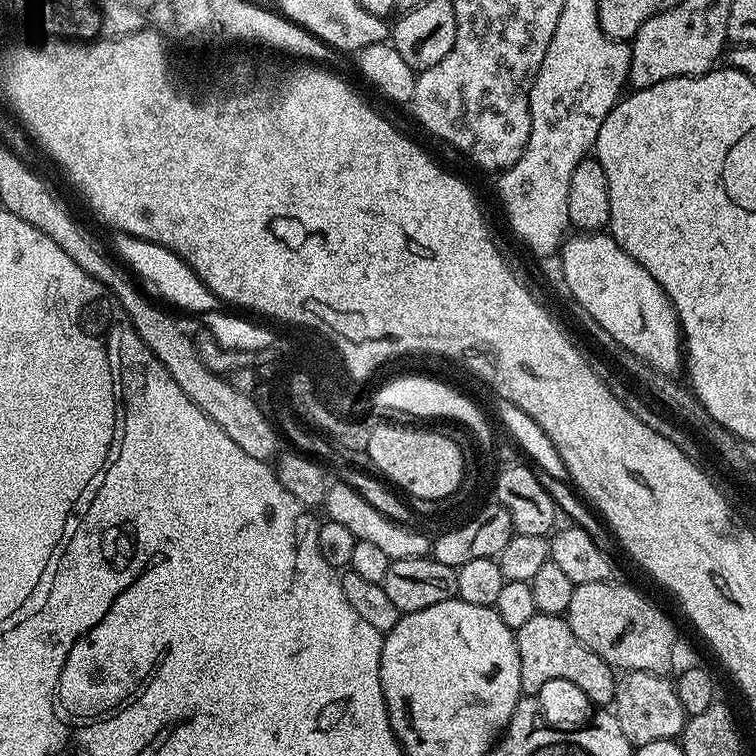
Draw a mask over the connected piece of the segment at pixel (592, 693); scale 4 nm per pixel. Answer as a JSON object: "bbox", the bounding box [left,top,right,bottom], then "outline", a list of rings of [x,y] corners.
{"bbox":[515,614,618,706],"outline":[[[538,614],[526,622],[526,626],[515,629],[518,646],[518,662],[522,670],[520,690],[523,695],[536,696],[546,682],[554,678],[566,678],[566,682],[574,682],[586,698],[594,706],[608,706],[615,701],[618,683],[617,669],[611,668],[594,650],[582,646],[578,638],[574,638],[574,630],[570,630],[564,616]]]}

